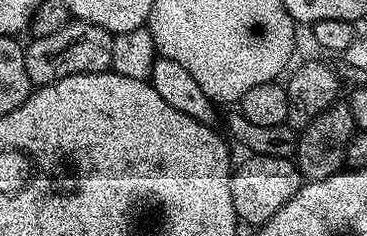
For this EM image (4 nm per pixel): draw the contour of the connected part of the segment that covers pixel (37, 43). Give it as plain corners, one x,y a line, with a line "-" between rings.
69,20
59,31
49,36
31,38
26,43
25,72
29,72
32,87
48,86
62,78
78,74
106,74
112,69
114,37
97,24

